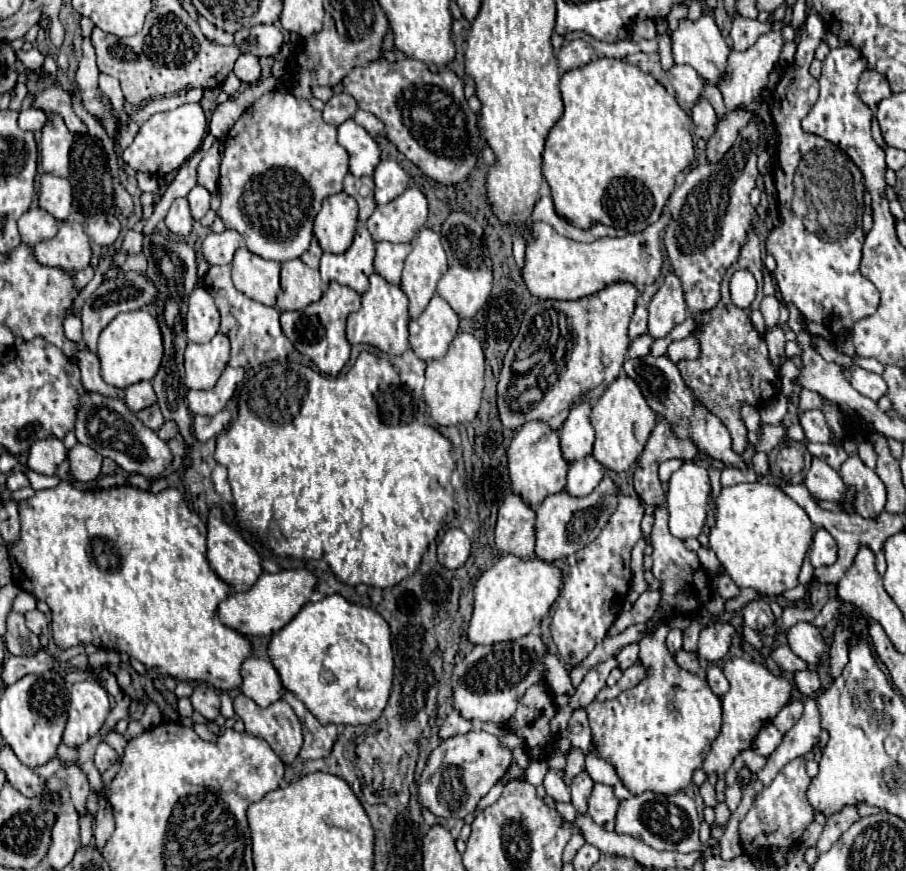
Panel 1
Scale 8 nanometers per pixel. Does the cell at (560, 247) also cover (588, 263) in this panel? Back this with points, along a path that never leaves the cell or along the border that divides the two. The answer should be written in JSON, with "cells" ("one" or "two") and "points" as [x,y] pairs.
{"cells":"one","points":[[574,257]]}

